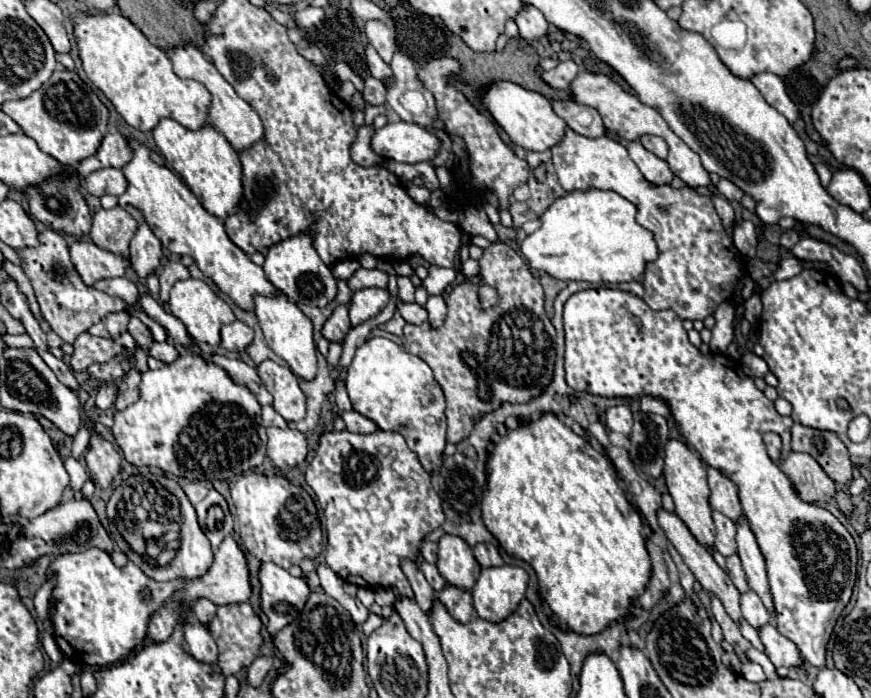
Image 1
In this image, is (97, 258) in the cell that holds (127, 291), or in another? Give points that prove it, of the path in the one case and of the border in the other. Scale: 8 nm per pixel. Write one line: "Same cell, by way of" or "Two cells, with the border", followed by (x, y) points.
Two cells, with the border (93, 286), (95, 283), (97, 283), (97, 281), (102, 281), (103, 279), (124, 277)

